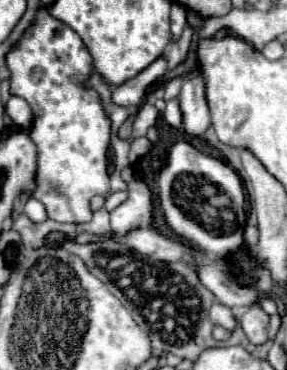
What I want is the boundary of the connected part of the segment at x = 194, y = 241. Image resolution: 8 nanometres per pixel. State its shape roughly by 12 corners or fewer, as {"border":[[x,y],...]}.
{"border":[[177,142],[157,172],[165,222],[229,308],[263,298],[221,264],[243,244],[235,170]]}

